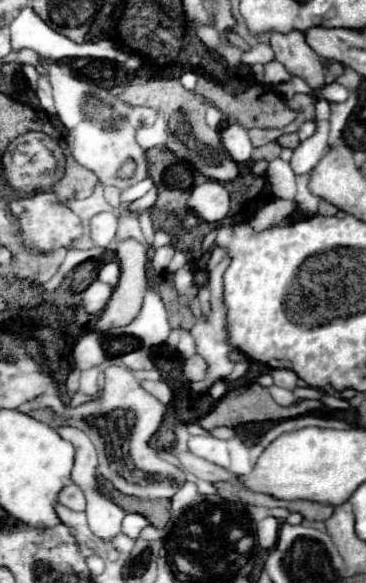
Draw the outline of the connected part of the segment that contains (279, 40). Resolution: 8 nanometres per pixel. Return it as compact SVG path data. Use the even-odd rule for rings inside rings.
M293 28L293 30L289 30L287 34L283 34L283 32L267 32L267 36L269 36L269 46L271 46L273 52L275 52L275 58L287 68L289 74L301 76L301 78L307 80L313 88L323 86L321 56L317 56L317 54L309 48L309 44L305 42L305 36L303 36L301 30L295 30L295 28Z

